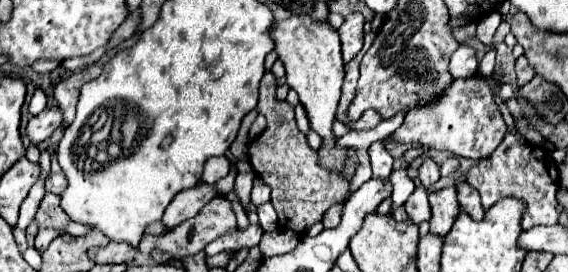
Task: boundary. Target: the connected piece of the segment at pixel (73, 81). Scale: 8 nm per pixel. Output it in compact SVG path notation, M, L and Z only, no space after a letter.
M99 64L95 66L87 66L85 70L81 72L75 72L71 74L69 78L61 80L57 86L55 86L55 100L57 104L61 106L63 110L63 116L65 116L65 124L69 124L73 118L75 118L75 108L77 108L77 100L79 100L79 90L83 86L83 82L95 78L99 74Z

